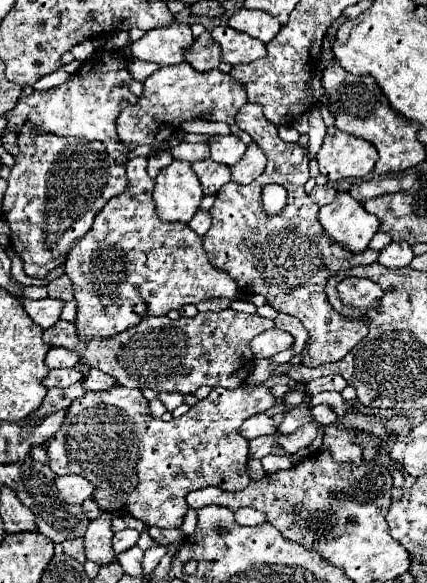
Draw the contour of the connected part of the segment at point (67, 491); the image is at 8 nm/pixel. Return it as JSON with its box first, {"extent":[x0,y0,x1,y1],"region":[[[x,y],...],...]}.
{"extent":[55,476,93,504],"region":[[[57,476],[55,488],[59,498],[69,504],[81,504],[93,496],[91,482],[87,482],[83,476]]]}

